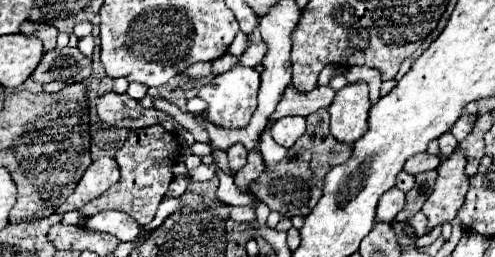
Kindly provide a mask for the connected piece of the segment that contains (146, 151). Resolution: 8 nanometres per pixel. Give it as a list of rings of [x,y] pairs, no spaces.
[[[160,126],[132,130],[126,144],[116,152],[116,160],[120,164],[120,180],[112,188],[108,188],[108,192],[86,204],[80,212],[90,218],[104,210],[118,210],[132,216],[140,226],[146,226],[148,222],[152,222],[158,204],[162,202],[174,178],[172,166],[176,164],[176,160],[180,160],[180,142],[176,136]]]

